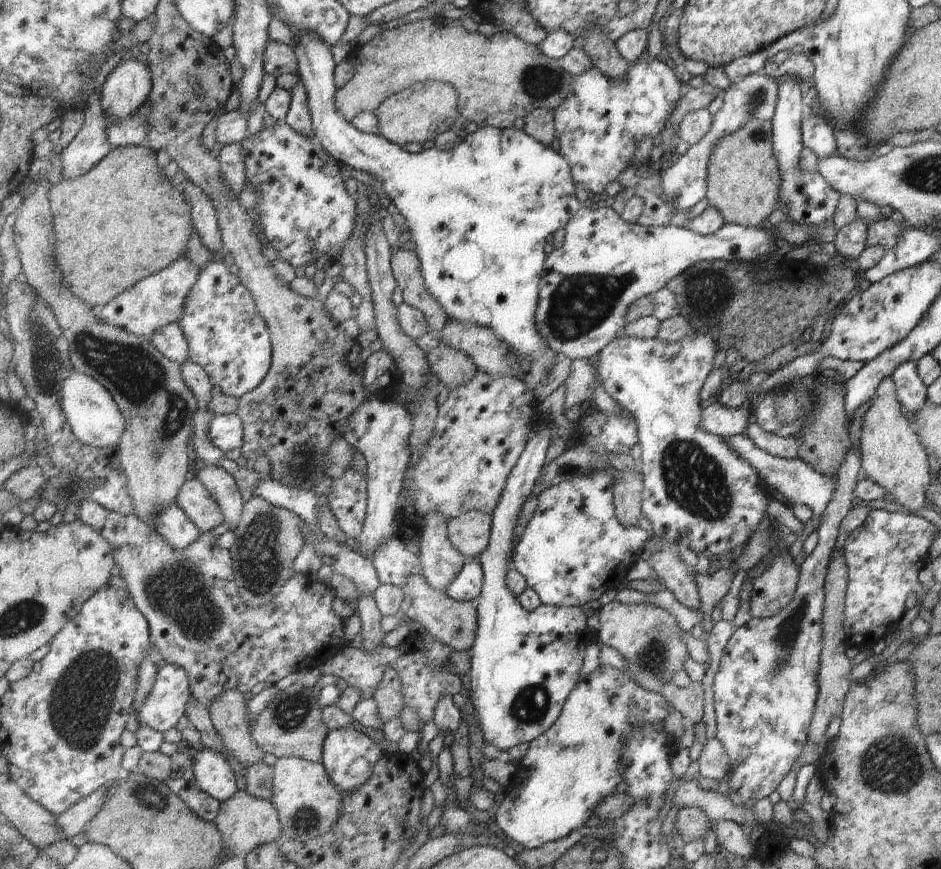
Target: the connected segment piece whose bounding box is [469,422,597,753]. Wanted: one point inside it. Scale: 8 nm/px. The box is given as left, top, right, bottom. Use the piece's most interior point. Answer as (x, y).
(525, 664)

